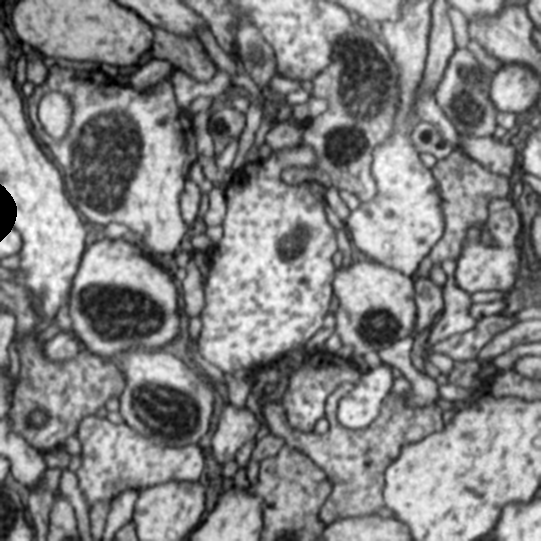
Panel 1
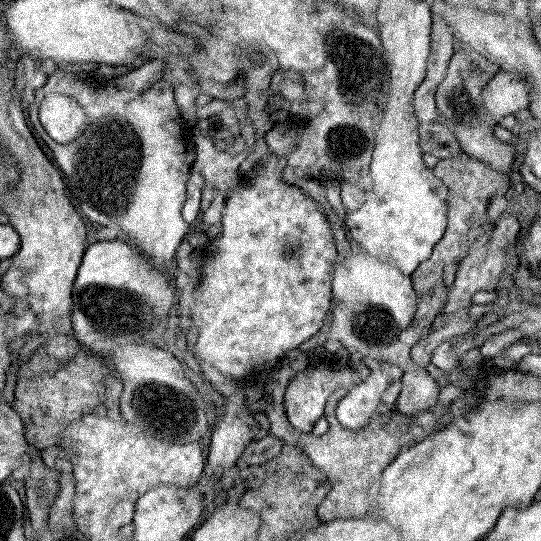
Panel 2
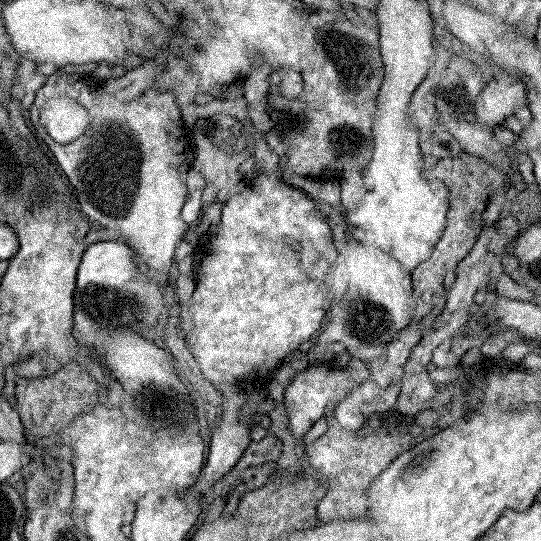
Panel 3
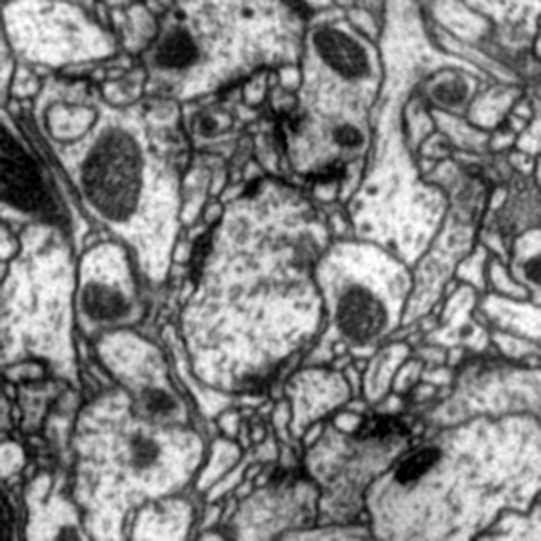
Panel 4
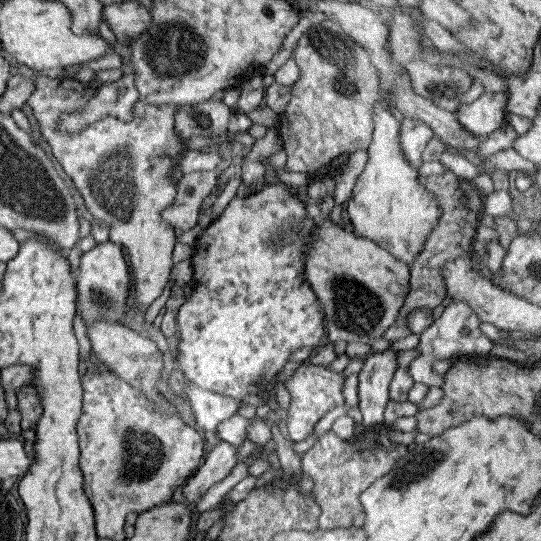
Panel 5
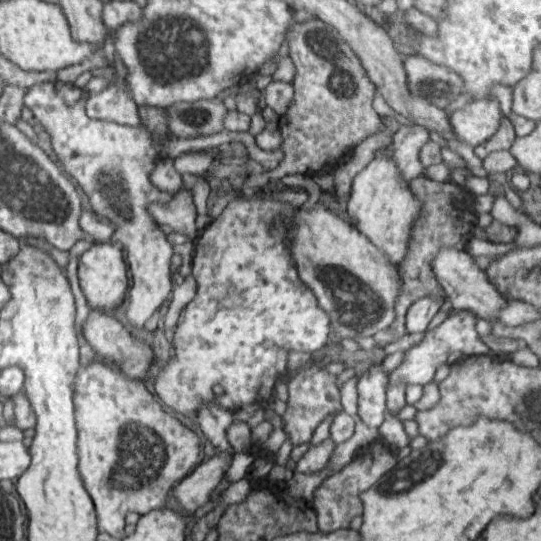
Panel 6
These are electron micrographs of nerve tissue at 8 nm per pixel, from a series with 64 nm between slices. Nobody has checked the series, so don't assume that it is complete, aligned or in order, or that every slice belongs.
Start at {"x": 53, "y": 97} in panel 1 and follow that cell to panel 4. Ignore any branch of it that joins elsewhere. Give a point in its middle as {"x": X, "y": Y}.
{"x": 68, "y": 123}

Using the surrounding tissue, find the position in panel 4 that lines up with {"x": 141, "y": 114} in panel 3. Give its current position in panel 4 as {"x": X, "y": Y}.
{"x": 141, "y": 114}

